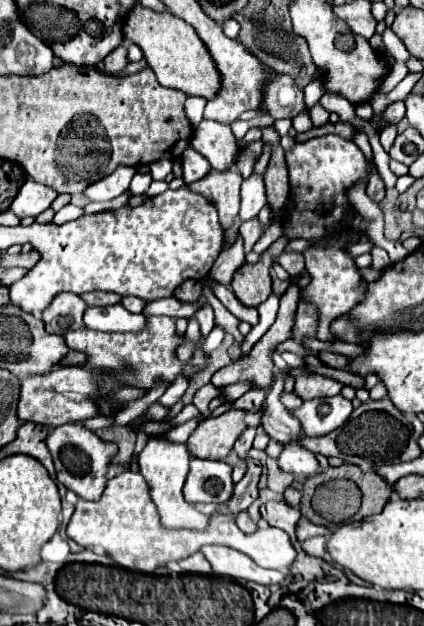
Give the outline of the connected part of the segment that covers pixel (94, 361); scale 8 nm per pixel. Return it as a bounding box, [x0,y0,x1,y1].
[64,304,214,390]

